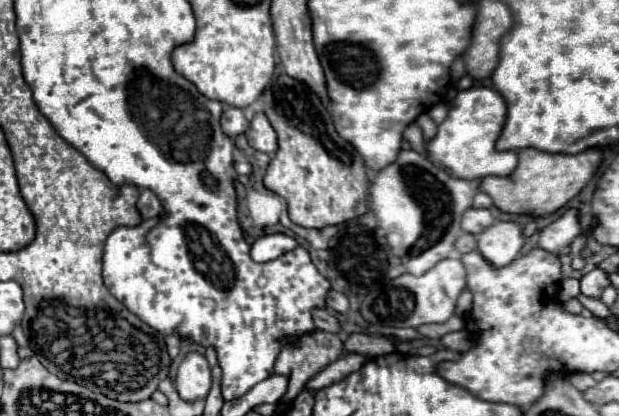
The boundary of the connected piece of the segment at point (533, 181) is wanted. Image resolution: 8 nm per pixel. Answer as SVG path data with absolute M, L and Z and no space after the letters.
M520 149L518 167L508 177L484 177L480 179L480 191L488 193L494 205L508 215L532 215L548 217L562 209L572 197L576 197L582 187L590 181L594 171L602 161L600 149L588 149L578 155L552 155L538 149Z

